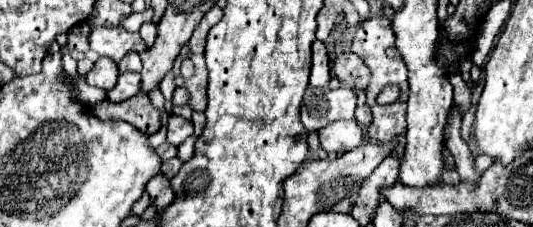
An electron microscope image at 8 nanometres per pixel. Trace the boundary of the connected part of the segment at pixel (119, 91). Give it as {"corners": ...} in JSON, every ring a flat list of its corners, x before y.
{"corners":[[120,73,116,87,108,91,108,99,120,103,138,93,140,93,140,73]]}

